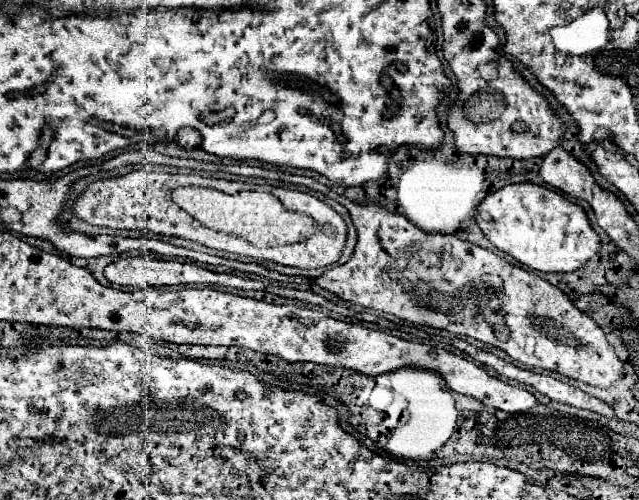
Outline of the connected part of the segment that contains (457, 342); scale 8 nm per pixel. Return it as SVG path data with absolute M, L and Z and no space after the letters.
M457 338L450 342L456 349L467 352L473 360L493 368L497 374L505 376L505 378L511 378L511 380L517 380L521 384L527 384L527 386L533 386L535 390L539 390L541 394L549 396L551 400L557 400L557 402L563 402L563 404L571 404L571 406L577 406L577 408L585 408L585 410L593 410L597 414L603 414L607 416L609 420L615 418L615 412L613 412L613 406L601 402L599 398L593 398L589 394L585 394L583 390L579 388L573 388L571 384L567 382L561 382L553 376L545 376L545 374L537 374L537 372L531 372L531 370L523 370L523 368L517 368L515 364L511 362L505 362L501 358L497 358L495 354L489 354L489 352L479 352L477 346L473 344L467 344L467 342Z

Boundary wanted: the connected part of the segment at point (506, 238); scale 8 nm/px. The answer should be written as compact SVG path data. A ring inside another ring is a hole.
M529 182L503 186L501 190L483 198L477 208L475 222L495 248L507 252L527 268L539 272L573 272L581 268L581 264L585 264L600 248L600 239L581 206L564 199L556 191Z

